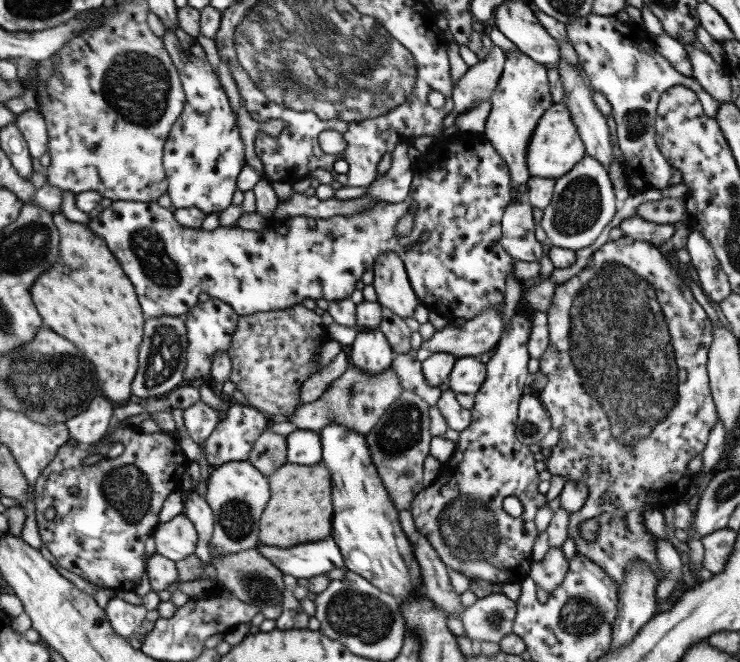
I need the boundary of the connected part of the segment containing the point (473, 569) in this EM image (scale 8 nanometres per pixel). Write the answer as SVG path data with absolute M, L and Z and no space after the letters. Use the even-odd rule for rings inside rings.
M520 309L511 322L503 329L499 342L496 343L491 359L486 363L486 378L481 389L475 393L471 408L472 424L462 430L456 442L452 458L441 465L438 478L430 486L424 487L412 501L412 513L417 533L422 533L434 547L441 561L458 570L472 580L487 580L493 584L521 583L529 576L532 559L532 546L538 531L534 525L534 516L547 502L546 494L538 491L539 472L534 467L534 453L528 446L518 442L515 432L518 426L519 402L528 391L532 374L528 371L528 350L532 313ZM506 496L516 496L522 502L523 512L517 518L504 511L502 500Z

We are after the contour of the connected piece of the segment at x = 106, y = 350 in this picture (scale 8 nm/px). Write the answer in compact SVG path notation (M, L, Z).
M54 215L53 222L59 230L60 258L52 266L52 270L36 279L30 289L31 299L43 318L44 326L74 342L74 346L93 363L102 396L115 406L124 404L131 396L132 381L139 365L143 326L147 318L143 314L132 282L124 274L121 263L107 247L106 241L94 234L87 224L71 222L64 215Z

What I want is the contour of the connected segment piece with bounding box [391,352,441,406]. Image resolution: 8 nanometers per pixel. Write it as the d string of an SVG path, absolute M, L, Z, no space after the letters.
M398 352L391 363L400 377L403 390L411 390L425 400L430 406L435 406L441 395L440 387L432 386L424 376L421 362L410 357L408 353Z

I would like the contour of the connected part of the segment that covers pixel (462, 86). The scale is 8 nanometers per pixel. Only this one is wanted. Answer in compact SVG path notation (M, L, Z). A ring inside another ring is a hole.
M494 45L484 59L476 63L474 67L470 67L466 73L460 78L456 86L453 88L453 108L459 113L466 111L472 104L480 104L487 101L496 90L498 80L503 74L503 68L507 59L507 51Z

